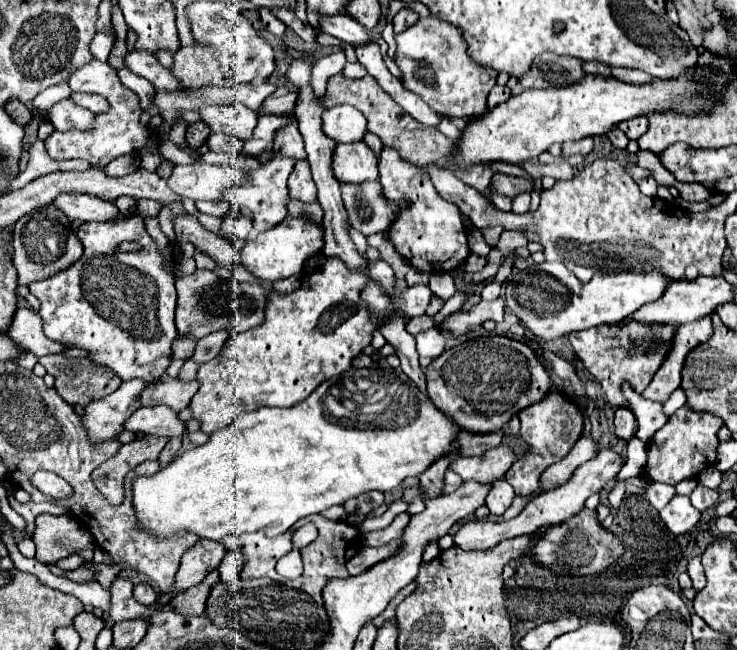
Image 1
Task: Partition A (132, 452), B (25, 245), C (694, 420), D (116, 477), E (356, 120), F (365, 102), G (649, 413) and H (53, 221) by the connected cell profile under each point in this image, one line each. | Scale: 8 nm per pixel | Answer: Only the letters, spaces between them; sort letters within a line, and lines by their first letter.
A D
B H
C
E
F
G

